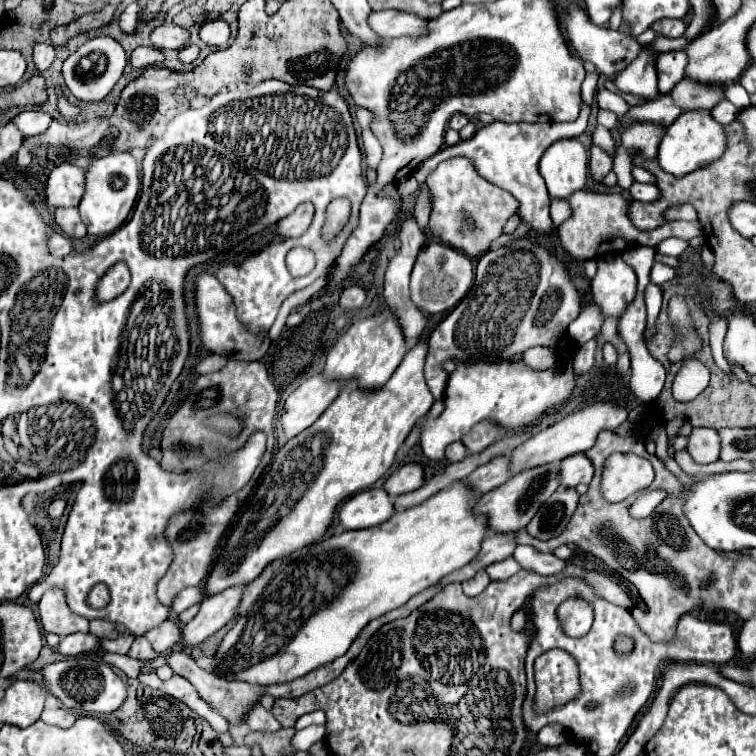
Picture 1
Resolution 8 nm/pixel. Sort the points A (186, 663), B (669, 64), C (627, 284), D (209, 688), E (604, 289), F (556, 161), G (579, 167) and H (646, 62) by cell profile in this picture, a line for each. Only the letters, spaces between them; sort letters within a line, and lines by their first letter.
A D
B
C E
F G
H

